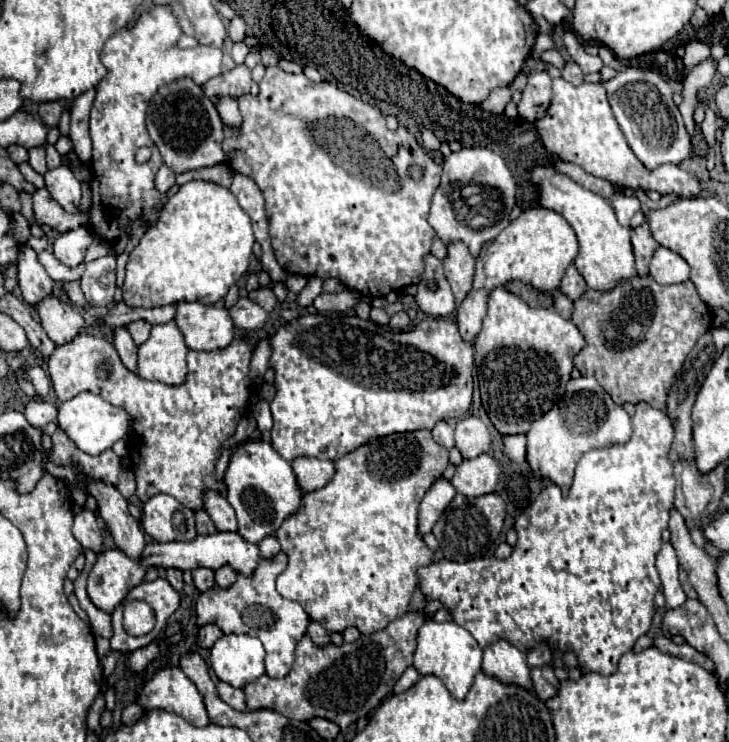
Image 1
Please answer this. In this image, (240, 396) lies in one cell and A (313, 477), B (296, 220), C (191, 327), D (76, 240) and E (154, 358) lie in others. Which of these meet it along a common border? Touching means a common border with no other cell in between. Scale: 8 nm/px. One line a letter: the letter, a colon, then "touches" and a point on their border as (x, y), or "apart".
A: apart
B: apart
C: touches (214, 350)
D: apart
E: touches (165, 383)

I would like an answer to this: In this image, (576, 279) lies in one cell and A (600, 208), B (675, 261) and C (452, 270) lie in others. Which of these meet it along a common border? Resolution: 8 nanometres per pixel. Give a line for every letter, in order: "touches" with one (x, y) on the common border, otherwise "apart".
A: touches (580, 274)
B: apart
C: apart

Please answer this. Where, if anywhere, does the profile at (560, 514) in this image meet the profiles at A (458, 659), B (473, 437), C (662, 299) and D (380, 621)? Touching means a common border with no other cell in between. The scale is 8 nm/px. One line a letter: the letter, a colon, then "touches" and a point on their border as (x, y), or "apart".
A: touches (469, 632)
B: apart
C: touches (650, 405)
D: touches (418, 570)

